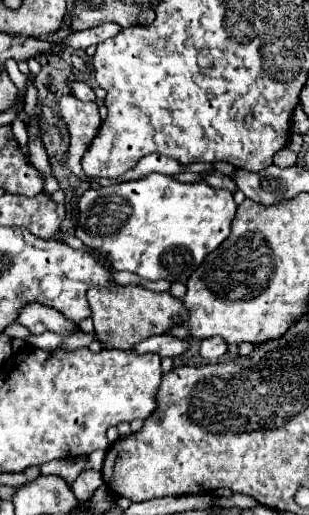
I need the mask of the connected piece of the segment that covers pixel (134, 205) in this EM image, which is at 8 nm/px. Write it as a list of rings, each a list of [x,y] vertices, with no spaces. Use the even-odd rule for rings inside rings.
[[[153,173],[139,181],[87,189],[79,197],[75,237],[79,237],[87,247],[99,251],[115,271],[131,271],[149,281],[167,279],[171,283],[185,283],[189,275],[201,265],[201,261],[229,237],[235,209],[237,205],[227,189],[213,189],[205,181],[181,183],[173,177]]]

